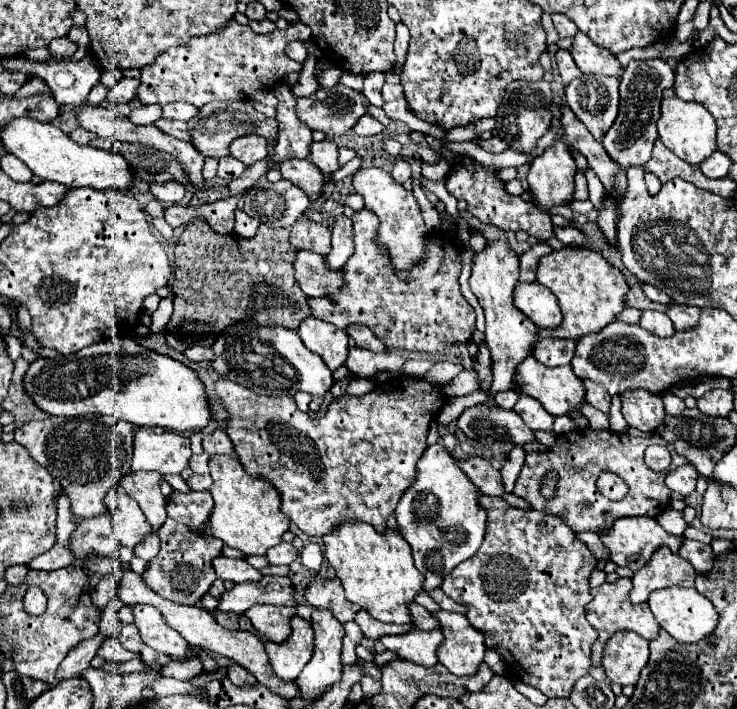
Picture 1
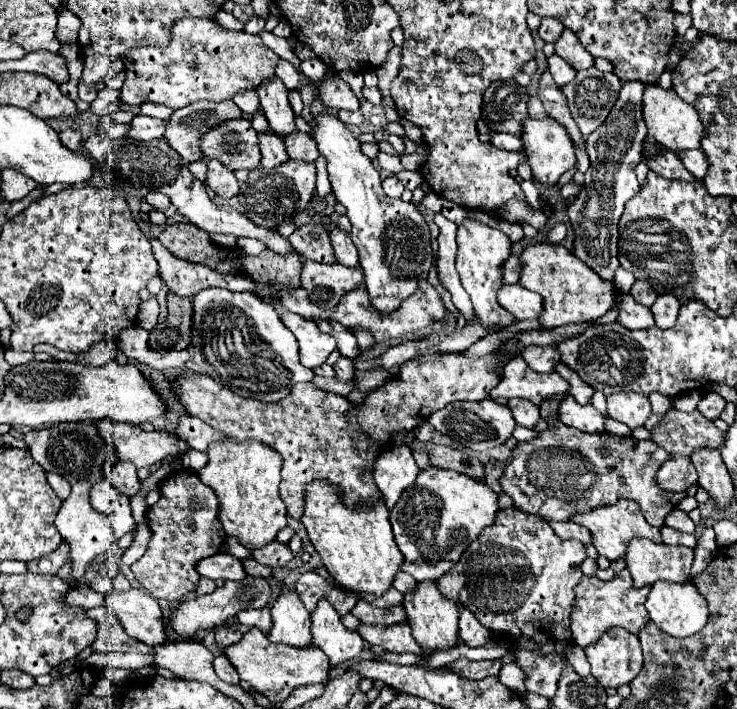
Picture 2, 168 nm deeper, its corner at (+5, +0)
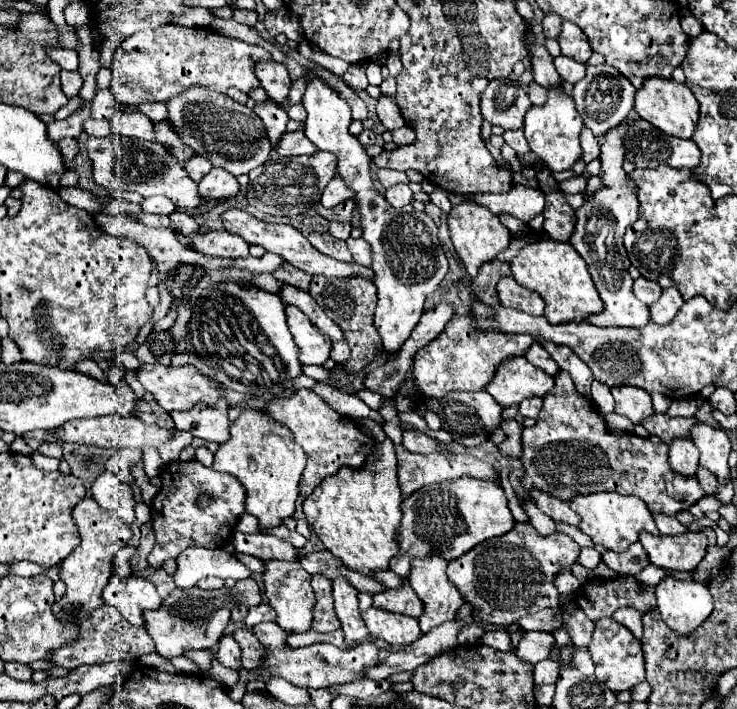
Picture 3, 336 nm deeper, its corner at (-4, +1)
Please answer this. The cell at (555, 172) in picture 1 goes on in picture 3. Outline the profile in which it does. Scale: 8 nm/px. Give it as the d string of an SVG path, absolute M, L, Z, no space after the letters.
M549 90L549 98L545 106L531 106L525 114L525 138L531 146L531 150L537 154L537 160L541 160L551 172L563 172L573 168L573 164L581 158L581 146L579 146L579 134L583 128L583 120L575 110L575 104L571 96L559 94L557 90Z

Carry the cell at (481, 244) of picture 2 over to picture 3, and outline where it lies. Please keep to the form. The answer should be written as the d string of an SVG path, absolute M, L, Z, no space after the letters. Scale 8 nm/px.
M461 202L461 204L453 206L453 210L447 218L447 224L451 230L451 240L453 240L455 252L461 258L461 262L465 264L465 270L471 278L475 278L479 274L479 268L485 262L495 260L495 256L499 252L503 252L511 242L511 232L499 222L499 218L495 214L491 214L487 208L471 204L471 202Z

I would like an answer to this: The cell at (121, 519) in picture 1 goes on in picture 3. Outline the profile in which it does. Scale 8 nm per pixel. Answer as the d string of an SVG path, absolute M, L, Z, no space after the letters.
M103 472L91 488L93 498L103 510L115 512L125 524L133 524L135 520L135 500L129 484L121 484L111 472Z

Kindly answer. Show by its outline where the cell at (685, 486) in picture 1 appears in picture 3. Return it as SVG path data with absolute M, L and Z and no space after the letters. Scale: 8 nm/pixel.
M675 440L669 446L669 464L677 474L695 476L699 468L699 452L693 440Z

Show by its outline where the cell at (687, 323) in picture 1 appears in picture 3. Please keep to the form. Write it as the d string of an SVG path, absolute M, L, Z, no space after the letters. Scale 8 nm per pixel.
M665 288L661 300L657 300L657 304L651 306L651 320L655 324L669 324L673 316L679 312L679 308L683 306L683 302L685 300L681 298L677 288Z

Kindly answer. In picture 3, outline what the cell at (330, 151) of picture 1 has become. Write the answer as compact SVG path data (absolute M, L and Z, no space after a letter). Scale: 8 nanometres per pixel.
M285 132L277 148L279 156L299 156L299 154L315 154L315 152L317 146L303 132Z

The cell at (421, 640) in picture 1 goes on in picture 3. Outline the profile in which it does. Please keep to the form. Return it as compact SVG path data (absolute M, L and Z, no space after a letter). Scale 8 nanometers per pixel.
M373 606L363 612L363 620L371 636L383 638L387 644L393 644L393 646L413 644L423 634L415 618L381 612L379 608L373 608Z

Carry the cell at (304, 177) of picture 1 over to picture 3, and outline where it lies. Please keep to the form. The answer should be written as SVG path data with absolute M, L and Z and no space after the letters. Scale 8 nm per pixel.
M267 100L263 104L255 104L255 114L263 120L271 146L273 150L277 150L281 136L287 132L287 112L283 108L277 108L277 104L273 104L271 100Z

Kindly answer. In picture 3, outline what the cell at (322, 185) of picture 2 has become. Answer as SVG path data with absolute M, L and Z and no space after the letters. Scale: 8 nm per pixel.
M329 182L321 194L321 206L333 208L351 196L353 196L353 192L349 192L349 188L345 188L341 182Z

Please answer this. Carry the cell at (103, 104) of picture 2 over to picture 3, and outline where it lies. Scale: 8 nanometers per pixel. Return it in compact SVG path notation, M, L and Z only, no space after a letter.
M111 88L99 90L97 96L93 98L93 118L97 118L97 120L109 120L119 108L121 108L121 104L115 100Z

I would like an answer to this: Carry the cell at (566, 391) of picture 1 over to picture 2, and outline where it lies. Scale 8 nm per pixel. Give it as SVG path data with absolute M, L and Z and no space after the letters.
M518 355L510 359L504 367L504 377L498 387L492 389L490 399L528 399L540 405L550 395L564 395L568 393L568 381L564 381L556 371L552 373L536 373L532 371L526 361Z

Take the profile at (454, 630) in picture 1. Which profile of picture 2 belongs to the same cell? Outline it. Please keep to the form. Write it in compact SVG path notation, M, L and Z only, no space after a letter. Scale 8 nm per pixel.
M420 581L416 583L414 591L404 593L404 609L408 613L408 623L412 627L414 639L420 643L422 649L450 649L458 645L458 615L460 605L444 597L434 581Z

